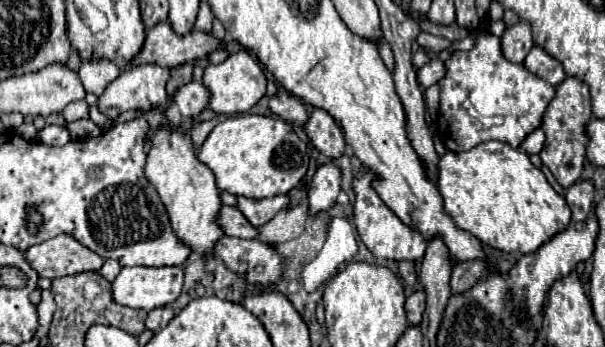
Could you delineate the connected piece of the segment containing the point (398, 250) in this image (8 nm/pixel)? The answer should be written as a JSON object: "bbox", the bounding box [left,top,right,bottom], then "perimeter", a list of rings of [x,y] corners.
{"bbox":[354,168,426,262],"perimeter":[[[360,168],[360,176],[354,178],[354,192],[356,192],[354,224],[358,228],[360,240],[376,258],[386,258],[386,260],[396,260],[396,262],[422,260],[424,250],[426,250],[426,240],[416,230],[408,228],[406,224],[398,220],[398,216],[382,202],[382,198],[372,188],[372,180],[374,180],[374,174],[368,168]]]}

